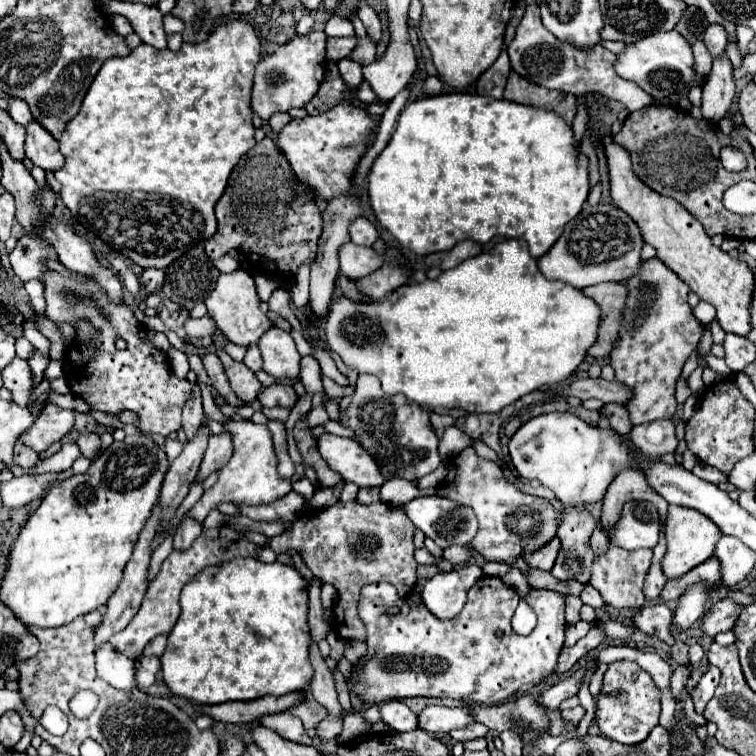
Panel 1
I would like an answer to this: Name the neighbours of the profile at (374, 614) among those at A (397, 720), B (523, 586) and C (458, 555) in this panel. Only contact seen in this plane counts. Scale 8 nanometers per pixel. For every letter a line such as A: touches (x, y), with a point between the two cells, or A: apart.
A: touches (390, 699)
B: touches (510, 588)
C: apart

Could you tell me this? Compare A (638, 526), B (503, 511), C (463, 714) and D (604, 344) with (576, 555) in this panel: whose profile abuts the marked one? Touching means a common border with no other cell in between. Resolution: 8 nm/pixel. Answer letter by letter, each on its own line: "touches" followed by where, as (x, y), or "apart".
A: apart
B: touches (560, 525)
C: apart
D: apart

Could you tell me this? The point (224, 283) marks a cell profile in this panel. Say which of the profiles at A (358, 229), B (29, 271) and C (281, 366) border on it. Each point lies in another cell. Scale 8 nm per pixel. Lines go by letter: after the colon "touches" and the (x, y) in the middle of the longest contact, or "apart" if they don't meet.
A: apart
B: apart
C: touches (263, 334)

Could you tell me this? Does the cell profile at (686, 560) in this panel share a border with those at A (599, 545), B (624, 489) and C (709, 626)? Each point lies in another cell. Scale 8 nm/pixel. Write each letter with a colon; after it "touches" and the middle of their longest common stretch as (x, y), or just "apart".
A: apart
B: touches (666, 516)
C: apart

